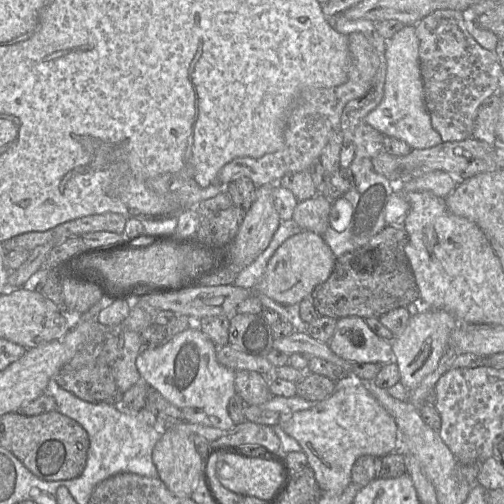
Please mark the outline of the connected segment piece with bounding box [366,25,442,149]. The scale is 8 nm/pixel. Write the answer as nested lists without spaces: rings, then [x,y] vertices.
[[[405,26],[386,40],[387,63],[384,96],[380,104],[366,116],[366,122],[384,136],[405,141],[412,149],[427,149],[442,142],[431,124],[426,107],[424,83],[419,59],[419,39],[416,26]]]

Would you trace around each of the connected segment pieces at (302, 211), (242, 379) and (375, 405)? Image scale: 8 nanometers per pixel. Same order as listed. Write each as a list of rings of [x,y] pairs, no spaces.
[[[318,193],[313,198],[298,203],[292,219],[302,230],[323,236],[329,226],[331,206],[332,202]]]
[[[235,371],[235,390],[248,405],[259,405],[270,400],[268,379],[256,371]]]
[[[360,381],[338,385],[330,397],[315,402],[309,409],[295,412],[279,426],[300,444],[306,454],[308,467],[313,470],[321,491],[326,494],[340,494],[344,491],[352,482],[351,469],[360,456],[381,458],[399,448],[399,431],[394,419]]]

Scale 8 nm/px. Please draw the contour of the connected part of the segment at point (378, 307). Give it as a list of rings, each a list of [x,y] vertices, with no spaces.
[[[386,225],[364,245],[337,257],[329,278],[310,295],[318,315],[379,318],[392,309],[420,303],[420,292],[404,251],[408,239],[402,226]]]

